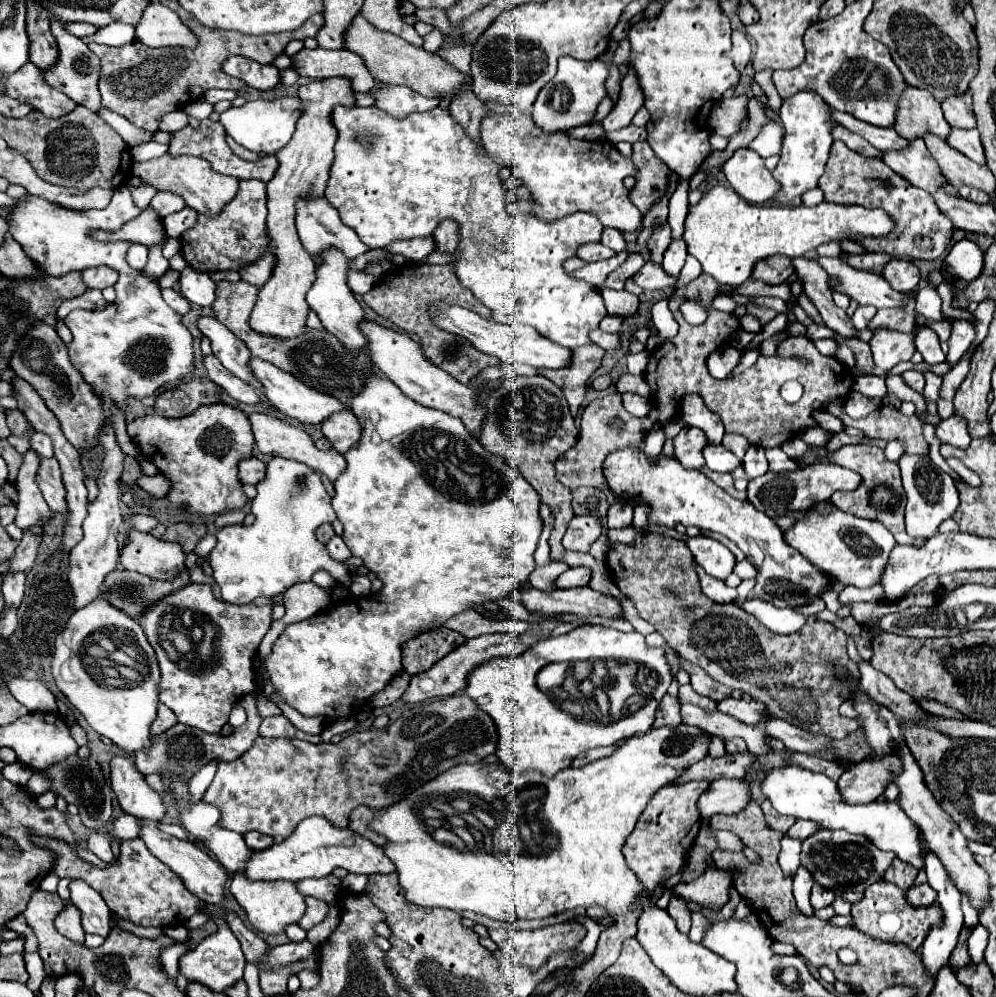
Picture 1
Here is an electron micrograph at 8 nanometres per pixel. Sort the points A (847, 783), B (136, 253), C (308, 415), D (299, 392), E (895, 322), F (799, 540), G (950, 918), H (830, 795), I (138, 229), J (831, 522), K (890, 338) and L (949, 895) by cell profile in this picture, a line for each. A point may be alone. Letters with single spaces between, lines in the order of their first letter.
A
B
C D
E
F J
G L
H
I
K

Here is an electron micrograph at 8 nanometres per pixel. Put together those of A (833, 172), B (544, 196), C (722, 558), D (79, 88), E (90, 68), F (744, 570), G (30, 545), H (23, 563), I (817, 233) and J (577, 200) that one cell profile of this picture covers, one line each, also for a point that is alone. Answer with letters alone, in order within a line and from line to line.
A
B J
C
D E
F
G H
I

